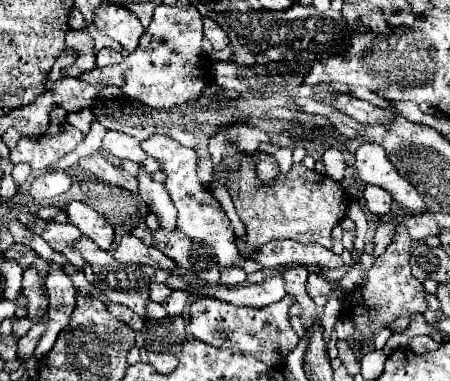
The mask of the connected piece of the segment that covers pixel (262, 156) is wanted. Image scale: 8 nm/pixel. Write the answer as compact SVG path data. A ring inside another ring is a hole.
M256 151L250 155L250 159L254 159L254 163L256 163L256 175L262 183L272 183L278 177L278 163L276 163L274 155Z

